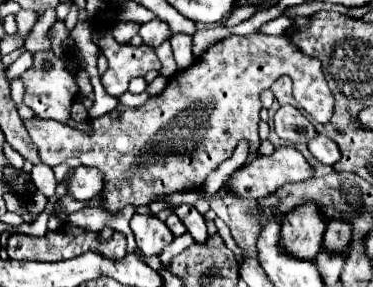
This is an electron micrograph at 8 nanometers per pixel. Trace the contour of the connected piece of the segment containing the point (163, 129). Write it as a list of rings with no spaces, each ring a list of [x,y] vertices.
[[[231,35],[215,45],[211,45],[201,57],[195,59],[193,67],[187,67],[185,71],[177,71],[171,79],[167,89],[161,95],[149,97],[145,105],[131,109],[125,105],[117,105],[111,113],[91,119],[91,133],[85,133],[81,129],[69,127],[65,123],[57,121],[27,121],[25,127],[29,131],[29,137],[33,145],[39,151],[41,163],[55,167],[65,161],[77,159],[81,165],[97,167],[105,175],[105,185],[103,185],[103,211],[107,213],[119,213],[127,205],[149,205],[157,197],[167,197],[175,191],[189,191],[189,189],[199,189],[207,175],[217,169],[217,165],[225,159],[231,157],[235,151],[237,143],[241,139],[249,141],[249,153],[259,151],[259,111],[261,111],[261,101],[259,93],[263,89],[269,89],[277,77],[289,75],[293,83],[293,96],[300,106],[319,123],[327,123],[333,113],[333,95],[327,87],[325,75],[321,71],[321,63],[317,59],[301,55],[285,35]]]

